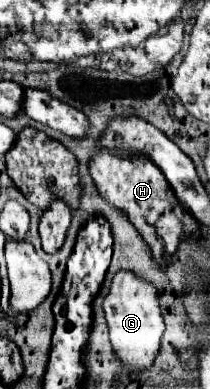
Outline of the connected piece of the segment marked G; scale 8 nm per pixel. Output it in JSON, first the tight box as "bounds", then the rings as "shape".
{"bounds":[103,269,165,369],"shape":[[[121,269],[115,273],[111,281],[111,289],[103,301],[105,319],[109,325],[109,339],[115,353],[131,367],[145,369],[153,363],[159,347],[161,335],[165,331],[165,323],[159,309],[159,291],[155,285],[141,281],[133,271]]]}

